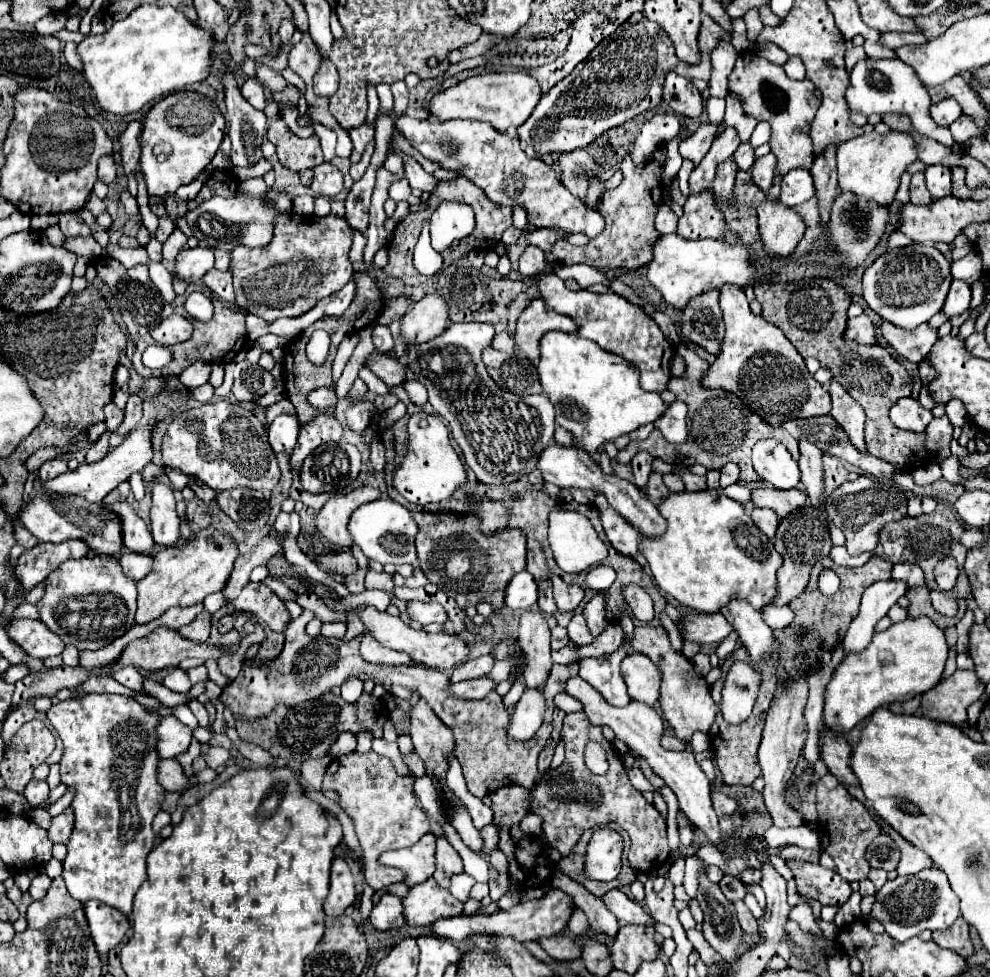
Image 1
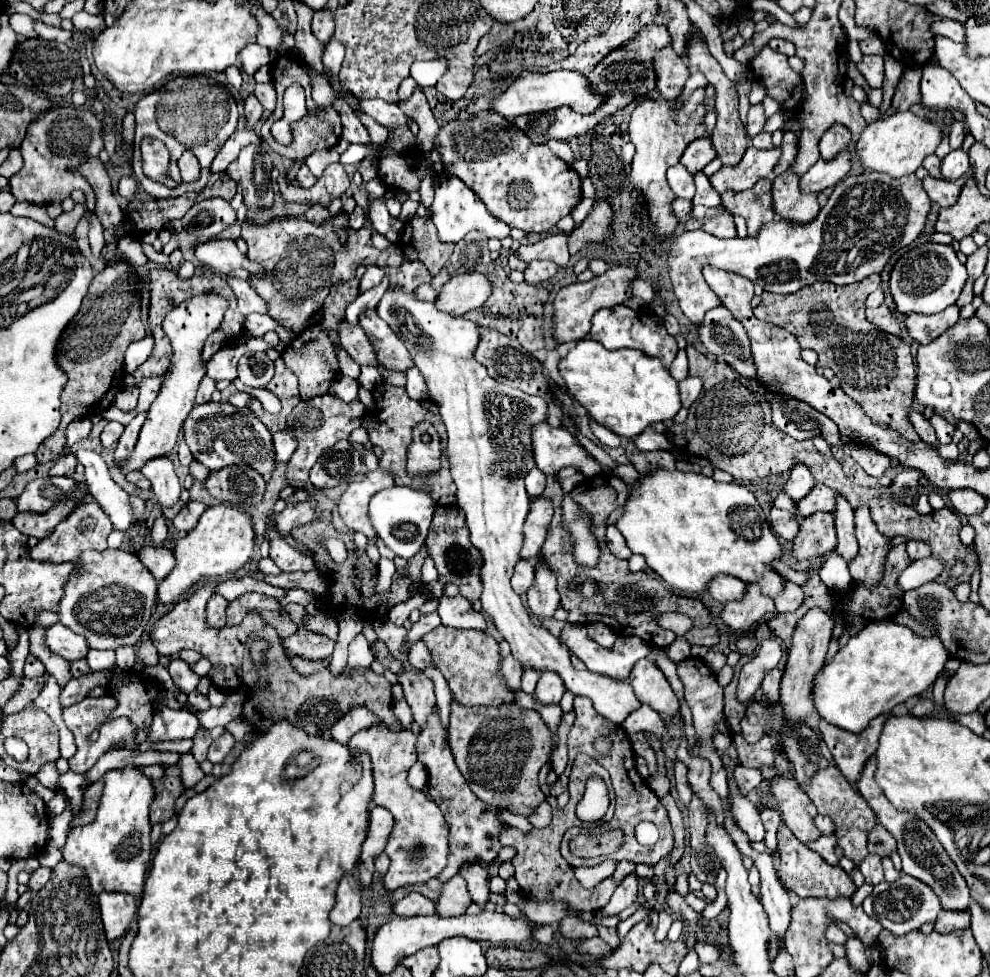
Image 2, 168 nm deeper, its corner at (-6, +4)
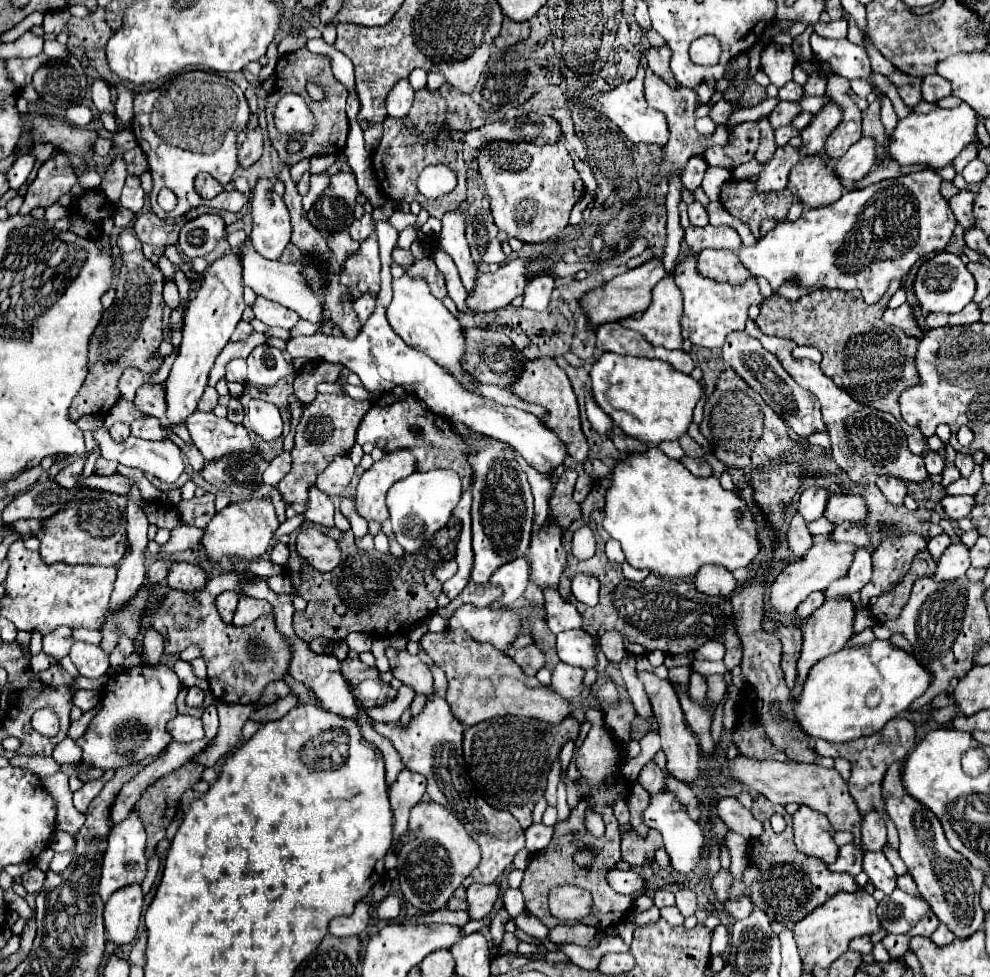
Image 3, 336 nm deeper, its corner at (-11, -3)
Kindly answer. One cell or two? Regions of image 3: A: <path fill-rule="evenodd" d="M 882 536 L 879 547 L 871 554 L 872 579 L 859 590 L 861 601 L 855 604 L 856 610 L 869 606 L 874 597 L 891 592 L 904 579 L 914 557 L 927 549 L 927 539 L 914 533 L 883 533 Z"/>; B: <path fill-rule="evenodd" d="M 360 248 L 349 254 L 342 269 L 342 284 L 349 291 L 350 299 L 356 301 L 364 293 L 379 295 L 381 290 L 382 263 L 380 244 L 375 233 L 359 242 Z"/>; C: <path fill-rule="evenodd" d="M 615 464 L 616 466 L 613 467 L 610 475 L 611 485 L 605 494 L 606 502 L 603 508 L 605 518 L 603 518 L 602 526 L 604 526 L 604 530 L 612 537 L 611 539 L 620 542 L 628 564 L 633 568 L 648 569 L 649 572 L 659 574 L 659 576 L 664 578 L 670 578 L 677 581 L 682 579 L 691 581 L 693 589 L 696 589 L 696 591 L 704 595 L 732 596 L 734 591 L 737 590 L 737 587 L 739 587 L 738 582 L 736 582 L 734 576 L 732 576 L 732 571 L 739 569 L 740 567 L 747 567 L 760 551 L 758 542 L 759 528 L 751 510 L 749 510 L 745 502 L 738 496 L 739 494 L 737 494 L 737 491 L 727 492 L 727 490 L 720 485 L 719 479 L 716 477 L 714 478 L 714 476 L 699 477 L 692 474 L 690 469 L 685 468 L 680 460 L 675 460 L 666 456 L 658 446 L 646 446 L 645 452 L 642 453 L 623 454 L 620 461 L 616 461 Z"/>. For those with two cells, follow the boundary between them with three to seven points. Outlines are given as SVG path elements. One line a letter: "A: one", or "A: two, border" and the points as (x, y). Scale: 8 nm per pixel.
A: one
B: one
C: two, border (731, 571), (723, 565), (704, 564), (695, 572), (691, 581)

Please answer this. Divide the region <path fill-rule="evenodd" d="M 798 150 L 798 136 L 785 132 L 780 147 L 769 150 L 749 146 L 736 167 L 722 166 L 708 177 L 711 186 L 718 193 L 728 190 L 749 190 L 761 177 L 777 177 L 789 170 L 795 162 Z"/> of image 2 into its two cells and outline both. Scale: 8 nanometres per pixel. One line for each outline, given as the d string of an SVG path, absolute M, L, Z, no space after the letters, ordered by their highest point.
M785 132L780 146L781 156L777 160L775 167L773 167L771 177L777 177L789 170L792 163L795 162L797 150L798 136L795 133Z
M749 146L736 167L722 166L714 175L708 177L709 182L720 194L728 190L749 190L761 177L771 177L780 156L780 147L760 150Z

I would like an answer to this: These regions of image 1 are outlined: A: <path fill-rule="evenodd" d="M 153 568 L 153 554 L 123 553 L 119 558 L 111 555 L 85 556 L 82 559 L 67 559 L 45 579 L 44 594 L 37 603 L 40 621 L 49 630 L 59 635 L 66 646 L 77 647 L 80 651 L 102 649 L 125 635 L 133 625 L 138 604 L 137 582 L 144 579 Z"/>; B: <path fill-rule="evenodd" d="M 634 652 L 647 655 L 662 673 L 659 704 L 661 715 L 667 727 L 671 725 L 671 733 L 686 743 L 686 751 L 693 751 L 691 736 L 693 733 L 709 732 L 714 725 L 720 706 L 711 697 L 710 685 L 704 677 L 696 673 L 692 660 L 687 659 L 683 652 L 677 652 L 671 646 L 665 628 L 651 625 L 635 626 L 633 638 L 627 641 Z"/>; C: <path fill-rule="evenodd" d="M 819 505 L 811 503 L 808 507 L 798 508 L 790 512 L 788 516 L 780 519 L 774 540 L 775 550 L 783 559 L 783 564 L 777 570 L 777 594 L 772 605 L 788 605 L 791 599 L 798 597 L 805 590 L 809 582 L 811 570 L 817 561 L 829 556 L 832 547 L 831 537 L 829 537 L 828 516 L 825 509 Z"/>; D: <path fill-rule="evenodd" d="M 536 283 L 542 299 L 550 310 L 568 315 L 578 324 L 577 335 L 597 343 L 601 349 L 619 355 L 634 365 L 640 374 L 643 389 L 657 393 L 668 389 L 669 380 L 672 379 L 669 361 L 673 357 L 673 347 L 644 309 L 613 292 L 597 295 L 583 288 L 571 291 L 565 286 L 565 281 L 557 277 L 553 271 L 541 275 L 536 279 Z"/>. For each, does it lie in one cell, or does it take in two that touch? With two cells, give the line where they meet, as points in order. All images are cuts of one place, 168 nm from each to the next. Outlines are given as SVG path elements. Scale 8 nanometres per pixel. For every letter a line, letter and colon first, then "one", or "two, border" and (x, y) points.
A: two, border (118, 558), (122, 571), (135, 581)
B: one
C: one
D: one

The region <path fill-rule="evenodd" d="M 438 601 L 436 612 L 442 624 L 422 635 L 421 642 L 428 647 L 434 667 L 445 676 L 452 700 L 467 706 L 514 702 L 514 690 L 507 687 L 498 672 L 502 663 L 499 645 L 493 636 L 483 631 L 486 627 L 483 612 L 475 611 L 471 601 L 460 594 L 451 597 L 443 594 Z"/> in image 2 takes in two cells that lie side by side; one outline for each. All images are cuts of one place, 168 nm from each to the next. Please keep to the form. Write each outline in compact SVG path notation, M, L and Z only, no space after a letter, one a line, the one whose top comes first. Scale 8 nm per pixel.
M443 594L438 601L436 612L441 618L442 625L456 629L485 630L486 620L483 612L475 611L471 601L463 595L449 597Z
M441 624L437 629L422 635L421 642L428 647L434 667L445 676L453 695L452 700L467 706L496 706L514 702L514 690L507 687L498 672L502 657L499 655L499 645L493 636L483 630L456 629Z

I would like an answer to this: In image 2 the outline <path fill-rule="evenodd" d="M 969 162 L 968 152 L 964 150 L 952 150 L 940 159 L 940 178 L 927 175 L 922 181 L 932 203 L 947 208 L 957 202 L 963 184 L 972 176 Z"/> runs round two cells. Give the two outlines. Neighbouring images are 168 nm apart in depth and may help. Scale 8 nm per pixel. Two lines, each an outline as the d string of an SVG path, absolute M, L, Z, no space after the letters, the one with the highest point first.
M952 150L940 159L940 178L947 182L958 182L969 171L969 156L964 150Z
M969 168L966 176L958 182L947 182L927 175L922 181L922 186L932 203L937 203L940 208L952 207L957 202L963 184L971 176L972 168Z

